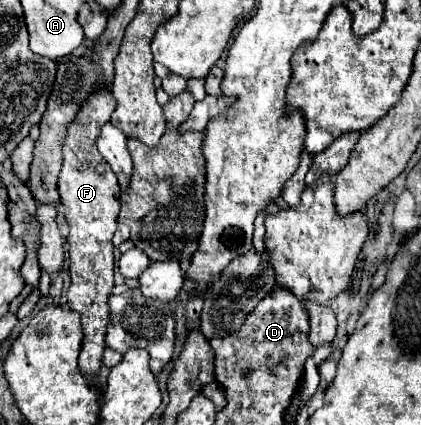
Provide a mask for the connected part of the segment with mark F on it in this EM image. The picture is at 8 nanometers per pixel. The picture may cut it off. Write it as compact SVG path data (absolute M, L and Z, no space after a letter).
M100 85L90 97L84 101L76 117L68 123L68 133L62 143L62 169L58 175L58 193L60 203L64 207L64 217L70 225L68 233L68 255L70 255L70 289L68 289L68 305L72 311L82 315L84 341L80 351L80 371L90 379L90 383L100 385L98 371L102 367L102 351L106 349L106 325L108 325L108 297L114 287L114 247L112 235L116 231L116 219L120 211L118 201L118 181L108 163L96 149L96 137L104 123L110 121L110 115L116 107L116 99L110 89Z

